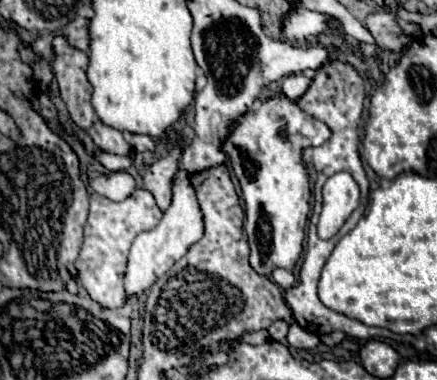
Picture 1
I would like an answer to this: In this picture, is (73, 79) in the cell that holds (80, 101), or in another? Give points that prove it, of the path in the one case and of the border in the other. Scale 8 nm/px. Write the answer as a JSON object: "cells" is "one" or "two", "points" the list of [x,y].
{"cells":"one","points":[[81,99]]}

